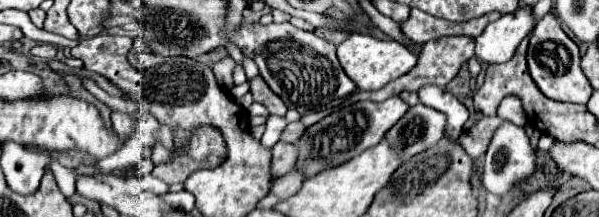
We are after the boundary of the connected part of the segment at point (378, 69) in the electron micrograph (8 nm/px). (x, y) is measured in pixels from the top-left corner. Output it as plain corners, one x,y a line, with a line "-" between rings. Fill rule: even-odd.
350,34
336,48
336,54
338,54
338,60
340,60
346,76
350,76
360,90
380,90
388,82
404,76
418,62
418,56
412,54
400,42
394,42
394,40
378,40
378,38
370,36
370,34

